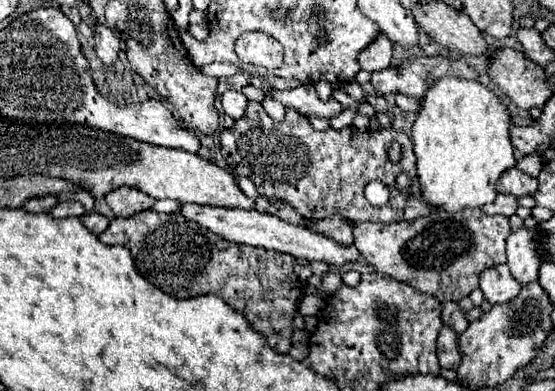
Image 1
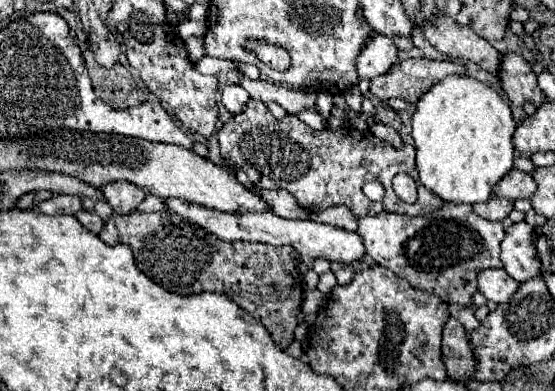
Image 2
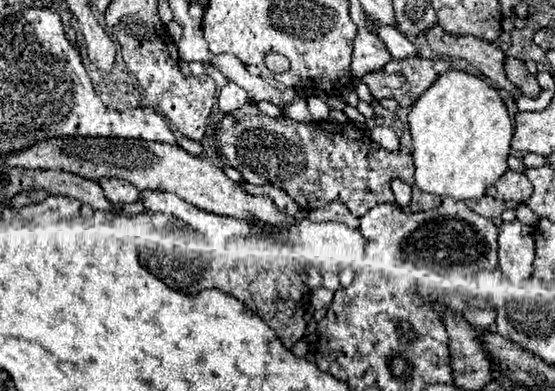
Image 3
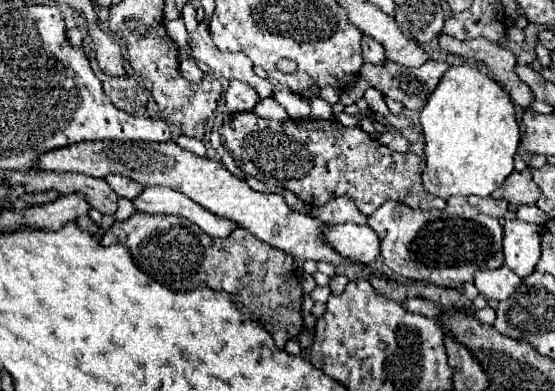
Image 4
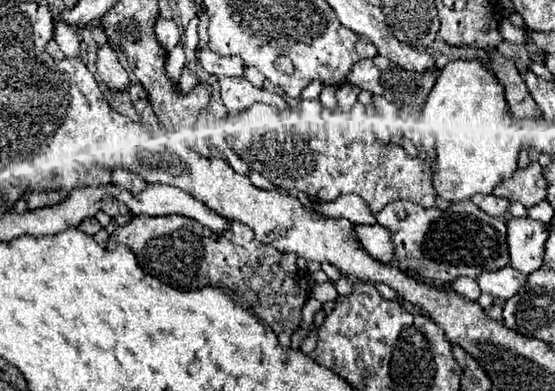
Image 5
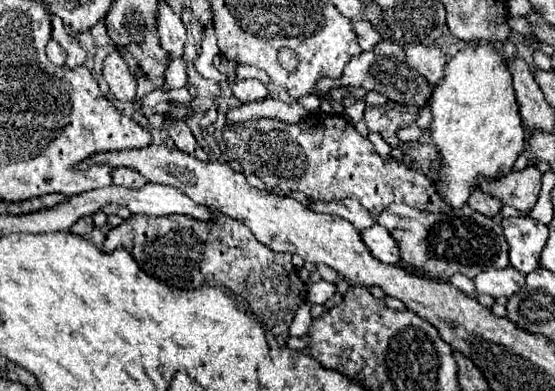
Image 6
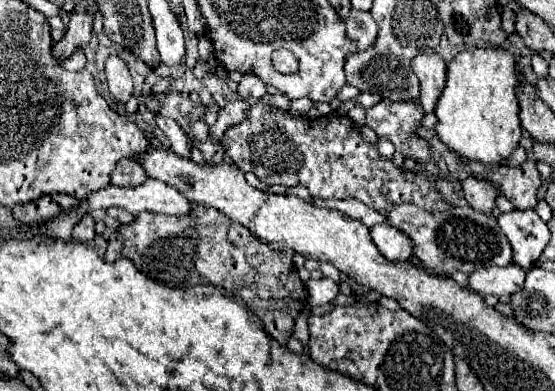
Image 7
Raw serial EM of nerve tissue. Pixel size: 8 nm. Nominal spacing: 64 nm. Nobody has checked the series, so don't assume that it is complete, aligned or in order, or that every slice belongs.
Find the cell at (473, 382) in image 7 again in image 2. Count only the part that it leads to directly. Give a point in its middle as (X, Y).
(457, 357)

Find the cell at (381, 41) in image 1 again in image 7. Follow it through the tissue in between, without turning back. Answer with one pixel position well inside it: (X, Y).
(362, 30)

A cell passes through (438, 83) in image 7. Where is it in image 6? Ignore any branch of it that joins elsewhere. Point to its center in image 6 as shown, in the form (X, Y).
(430, 62)

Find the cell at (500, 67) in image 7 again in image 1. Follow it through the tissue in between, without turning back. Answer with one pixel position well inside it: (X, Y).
(463, 144)

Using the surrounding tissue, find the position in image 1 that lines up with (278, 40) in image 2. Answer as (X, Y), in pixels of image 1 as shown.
(274, 40)

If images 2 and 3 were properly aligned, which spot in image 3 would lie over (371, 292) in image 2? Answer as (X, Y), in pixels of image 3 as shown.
(376, 292)

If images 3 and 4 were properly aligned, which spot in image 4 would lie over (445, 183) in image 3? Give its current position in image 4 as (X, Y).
(450, 183)

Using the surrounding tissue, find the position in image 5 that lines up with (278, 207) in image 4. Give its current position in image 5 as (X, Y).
(283, 207)

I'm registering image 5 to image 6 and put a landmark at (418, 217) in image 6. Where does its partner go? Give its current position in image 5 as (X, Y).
(424, 215)

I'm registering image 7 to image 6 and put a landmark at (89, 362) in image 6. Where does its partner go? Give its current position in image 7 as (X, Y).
(84, 362)

